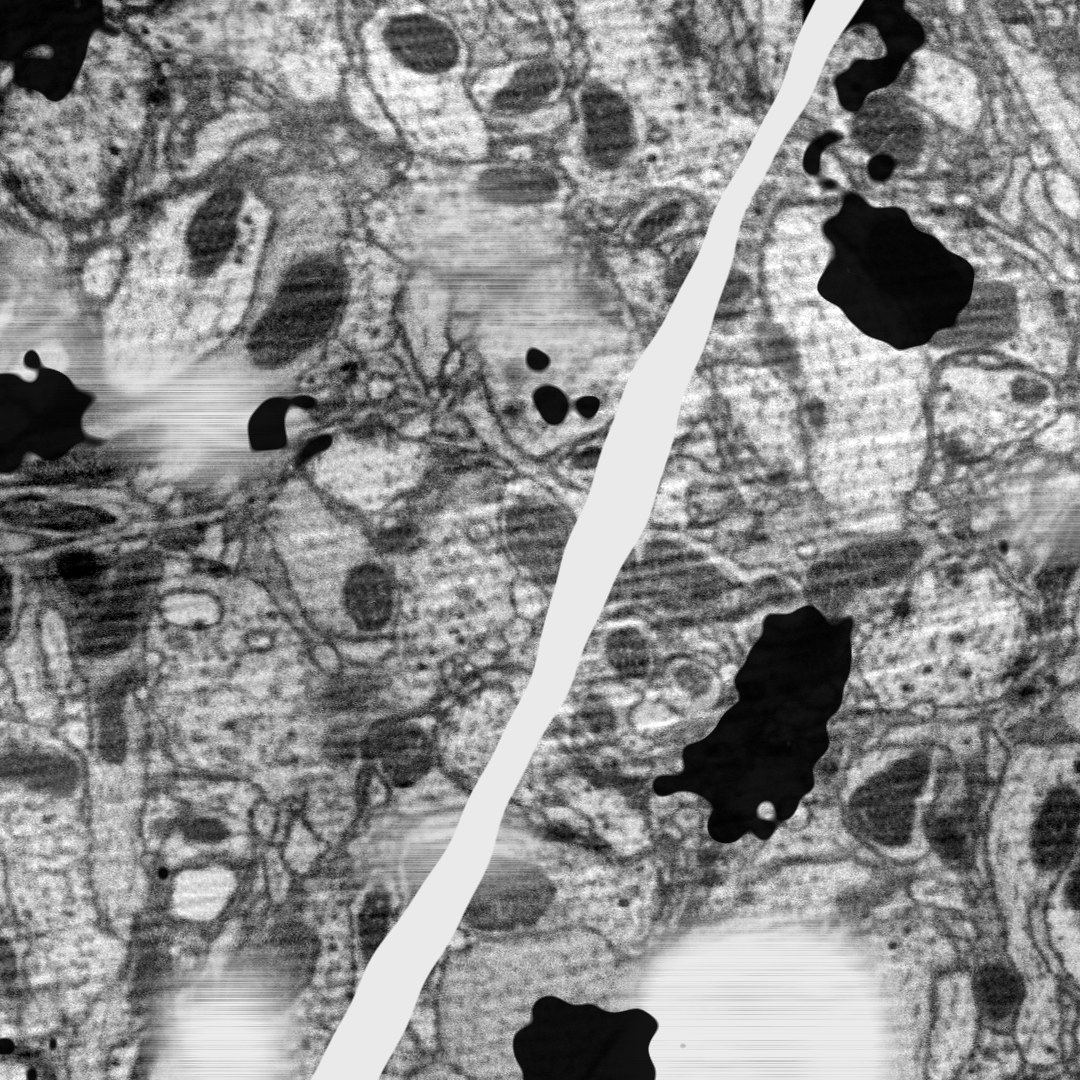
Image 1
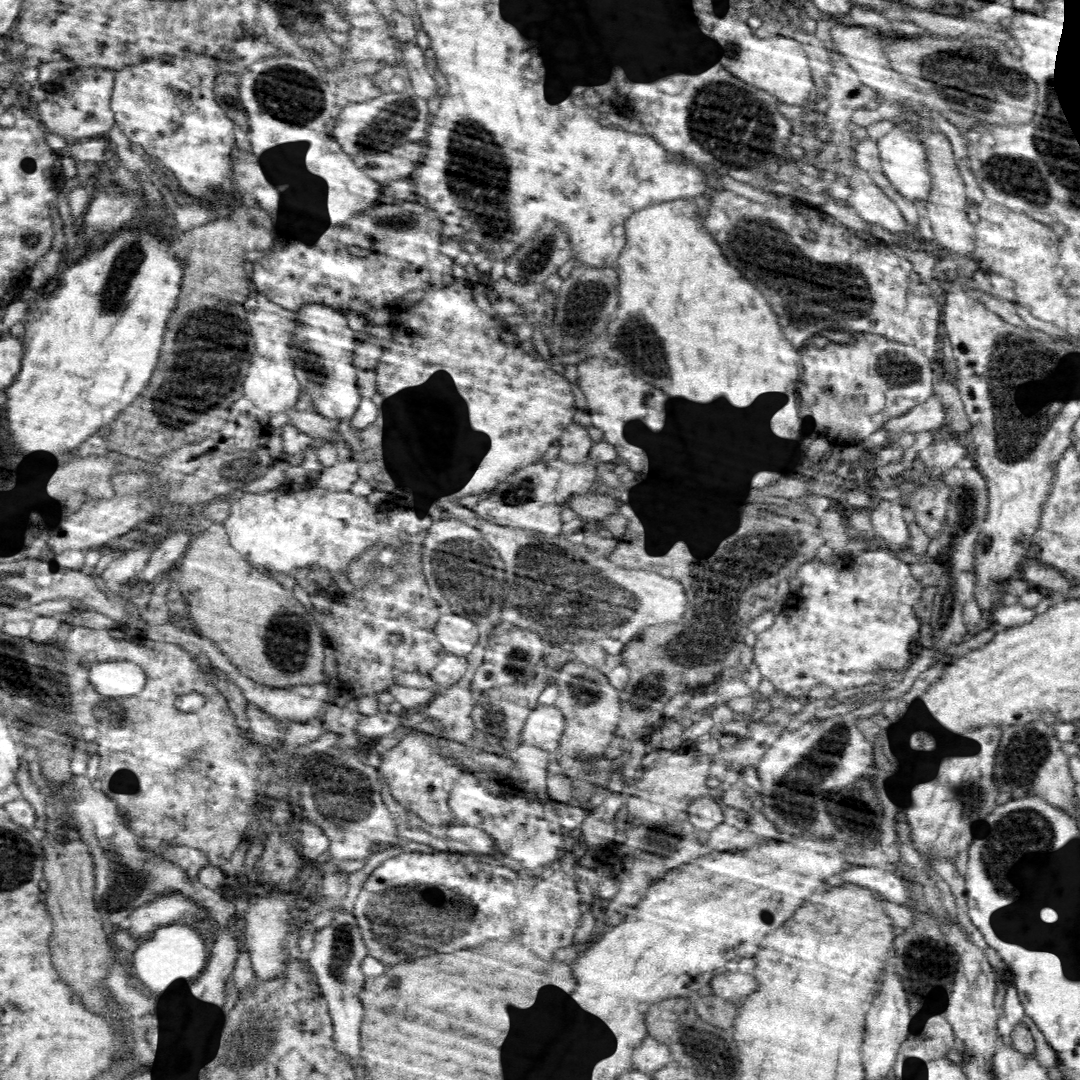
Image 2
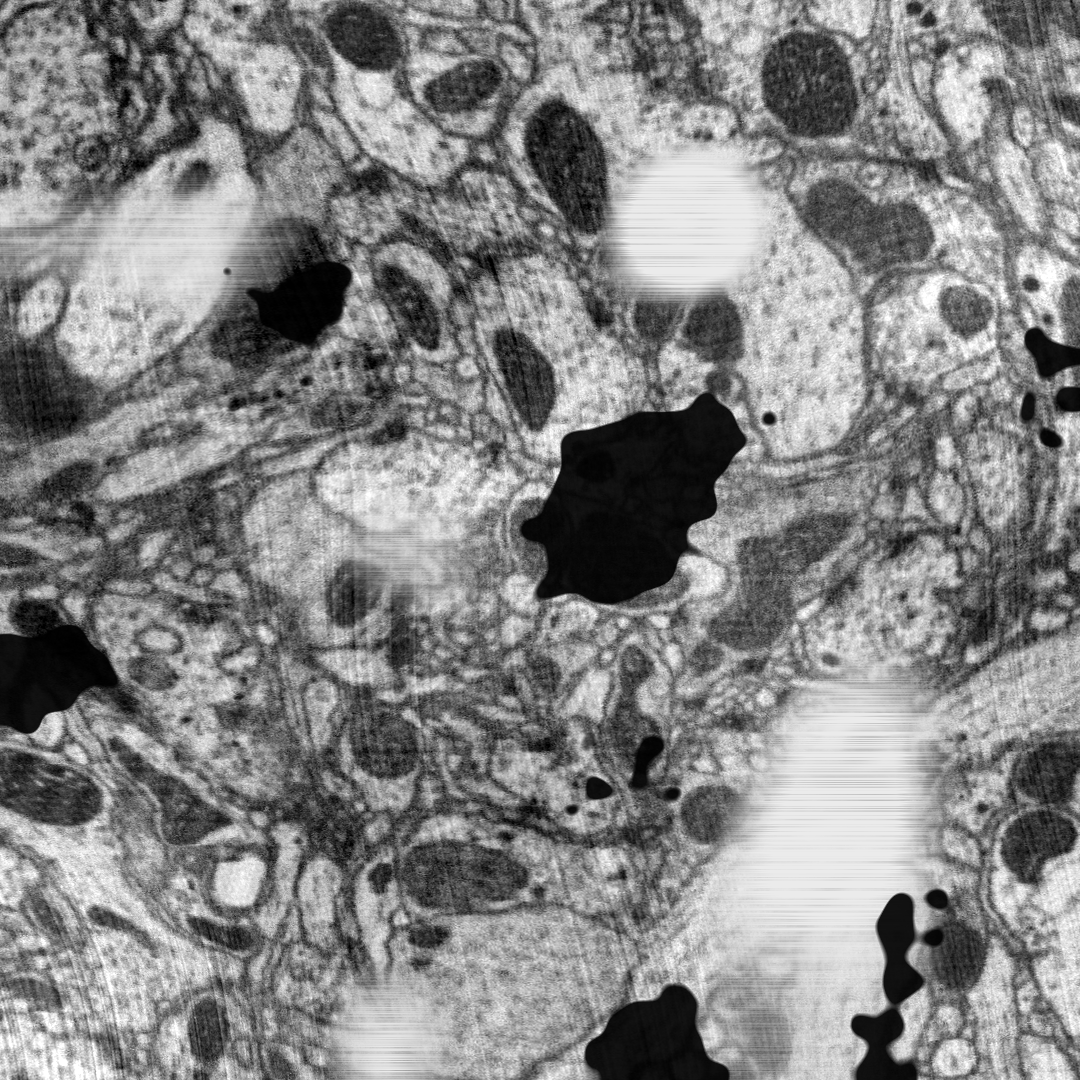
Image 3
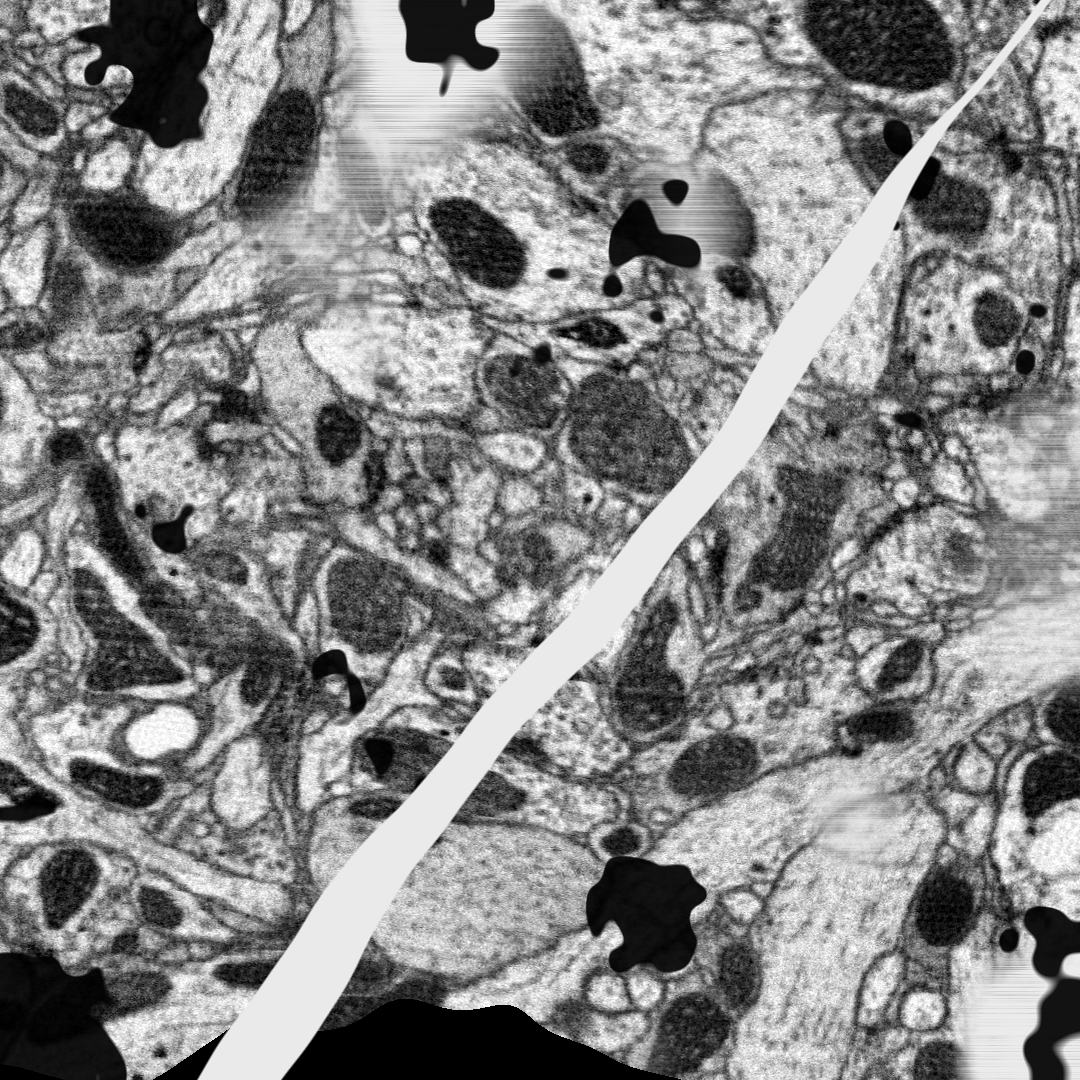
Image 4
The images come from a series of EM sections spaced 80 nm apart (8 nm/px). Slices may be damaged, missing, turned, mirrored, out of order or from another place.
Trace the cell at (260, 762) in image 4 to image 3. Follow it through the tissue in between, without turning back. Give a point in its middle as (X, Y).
(316, 894)

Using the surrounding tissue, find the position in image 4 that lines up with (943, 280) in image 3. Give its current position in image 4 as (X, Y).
(986, 281)

